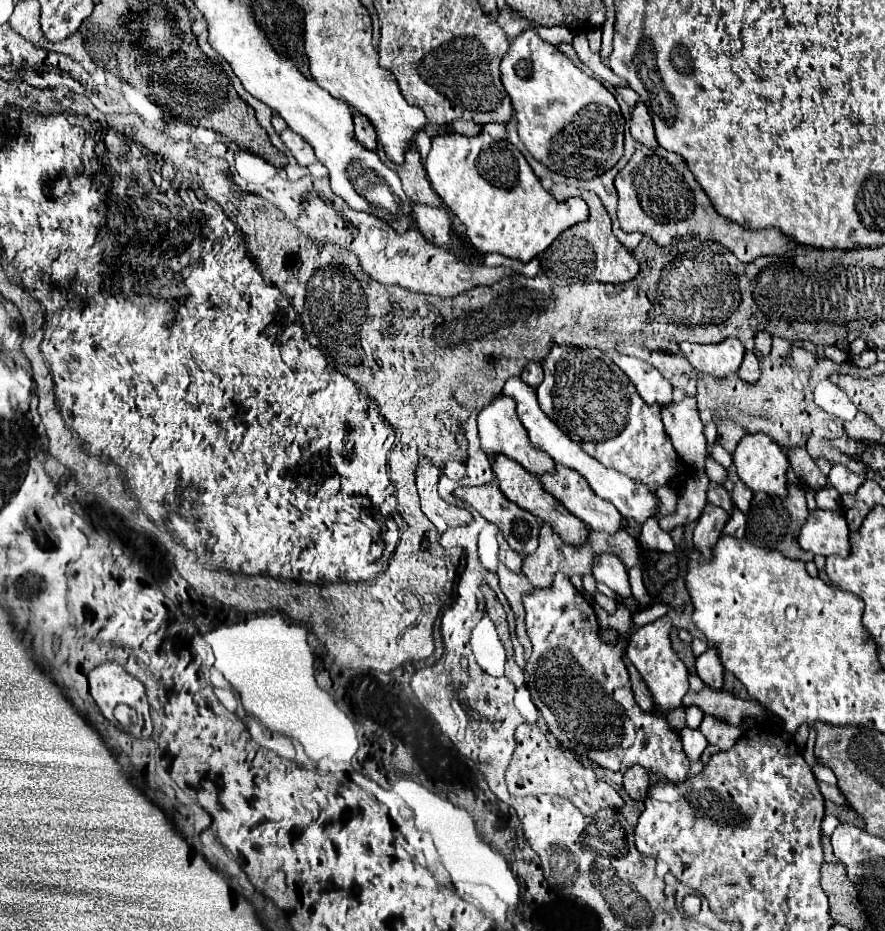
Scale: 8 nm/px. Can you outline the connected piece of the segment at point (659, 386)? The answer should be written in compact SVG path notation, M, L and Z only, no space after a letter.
M616 356L614 362L632 380L644 402L660 406L672 402L672 384L652 364L632 356Z

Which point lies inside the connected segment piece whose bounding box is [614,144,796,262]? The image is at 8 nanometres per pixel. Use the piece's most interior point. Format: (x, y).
(657, 196)

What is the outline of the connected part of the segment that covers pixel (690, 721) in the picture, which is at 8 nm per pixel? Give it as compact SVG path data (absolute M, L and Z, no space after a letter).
M686 708L686 726L698 728L704 718L704 712L700 708Z

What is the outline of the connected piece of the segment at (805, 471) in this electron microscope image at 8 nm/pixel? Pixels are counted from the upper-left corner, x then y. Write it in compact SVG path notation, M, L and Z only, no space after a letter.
M794 446L794 448L786 448L784 450L794 474L804 480L810 488L824 488L826 478L824 474L818 470L818 466L814 464L814 460L808 456L808 452L802 446Z

